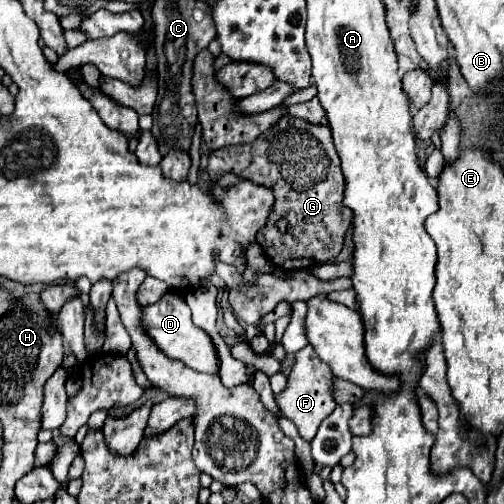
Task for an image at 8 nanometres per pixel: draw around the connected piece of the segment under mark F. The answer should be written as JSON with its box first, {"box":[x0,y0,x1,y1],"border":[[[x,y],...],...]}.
{"box":[275,345,337,441],"border":[[[307,345],[295,353],[295,363],[287,377],[287,387],[275,397],[281,413],[297,425],[301,437],[307,441],[311,441],[315,437],[321,421],[327,415],[331,415],[331,411],[337,407],[335,399],[333,399],[333,379],[335,377],[331,373],[331,369],[323,361],[319,361],[315,349],[311,349],[311,345]]]}

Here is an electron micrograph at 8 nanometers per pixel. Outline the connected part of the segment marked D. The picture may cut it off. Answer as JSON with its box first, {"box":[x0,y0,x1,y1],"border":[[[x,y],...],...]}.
{"box":[143,293,221,373],"border":[[[167,293],[155,305],[143,307],[143,321],[145,321],[145,327],[149,329],[149,335],[153,337],[157,347],[167,357],[179,359],[185,365],[189,365],[191,369],[201,371],[201,373],[219,373],[221,359],[217,355],[217,347],[215,347],[213,339],[201,327],[197,327],[193,323],[191,309],[189,309],[187,301],[181,295]]]}

